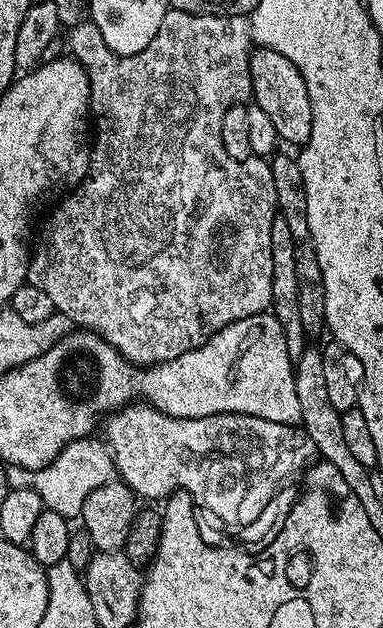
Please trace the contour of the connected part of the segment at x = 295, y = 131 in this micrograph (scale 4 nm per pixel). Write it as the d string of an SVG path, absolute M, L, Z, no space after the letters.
M256 47L251 54L251 94L254 103L269 114L273 126L279 128L279 135L284 145L306 144L313 126L313 106L309 102L309 90L305 86L305 78L301 78L301 70L285 58L285 54L277 54L272 48Z

